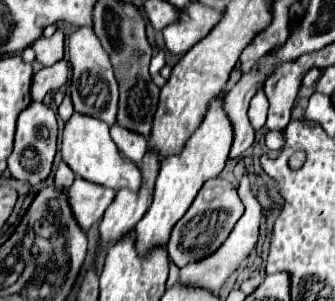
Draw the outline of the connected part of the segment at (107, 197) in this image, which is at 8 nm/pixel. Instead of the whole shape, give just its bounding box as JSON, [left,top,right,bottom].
[68,177,116,231]

